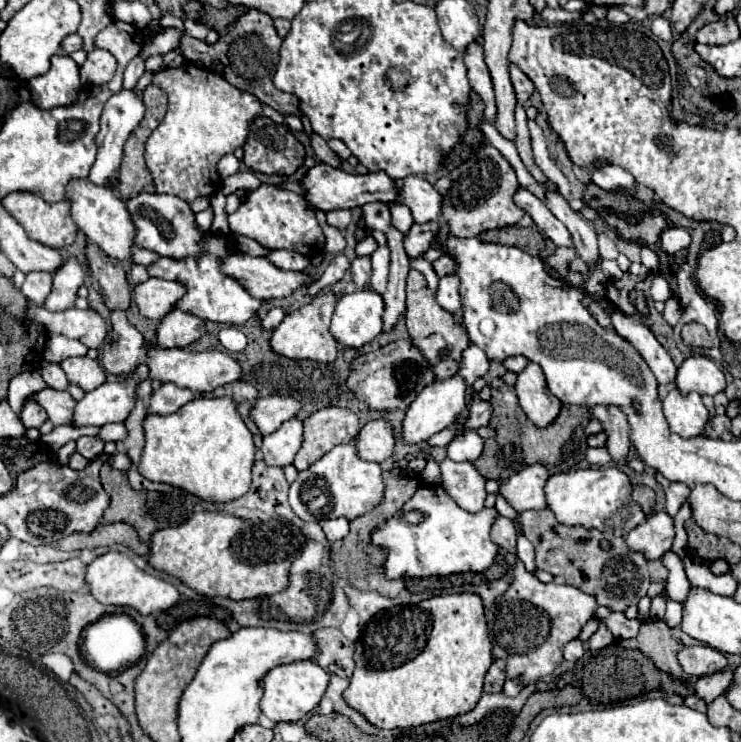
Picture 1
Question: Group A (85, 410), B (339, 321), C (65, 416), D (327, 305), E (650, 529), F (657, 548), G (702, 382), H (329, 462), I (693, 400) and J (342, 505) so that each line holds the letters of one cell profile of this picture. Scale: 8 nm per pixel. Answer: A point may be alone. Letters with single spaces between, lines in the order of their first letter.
A
B
C
D
E F
G
H J
I

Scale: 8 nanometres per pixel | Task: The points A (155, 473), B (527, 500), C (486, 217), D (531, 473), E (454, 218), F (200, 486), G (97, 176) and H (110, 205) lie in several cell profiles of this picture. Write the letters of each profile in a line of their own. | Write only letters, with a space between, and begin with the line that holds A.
A F
B D
C E
G
H

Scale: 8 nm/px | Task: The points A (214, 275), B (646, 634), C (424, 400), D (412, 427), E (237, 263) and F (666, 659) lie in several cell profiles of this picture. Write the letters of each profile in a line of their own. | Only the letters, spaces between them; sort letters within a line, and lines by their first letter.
A
B F
C D
E

